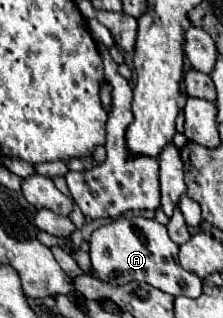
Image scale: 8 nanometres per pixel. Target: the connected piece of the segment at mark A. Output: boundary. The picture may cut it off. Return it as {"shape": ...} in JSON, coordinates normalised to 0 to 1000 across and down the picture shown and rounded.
{"shape":[[[525,689],[498,695],[408,739],[408,827],[471,890],[578,890],[578,884],[650,884],[695,909],[722,909],[758,928],[830,928],[830,934],[892,934],[910,884],[839,858],[803,833],[803,770],[767,758],[749,714],[704,701],[695,689]]]}

